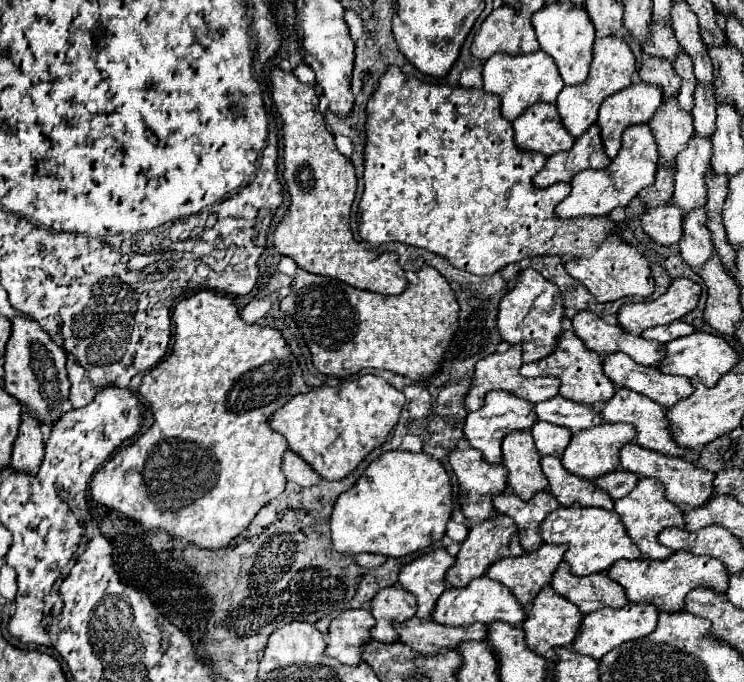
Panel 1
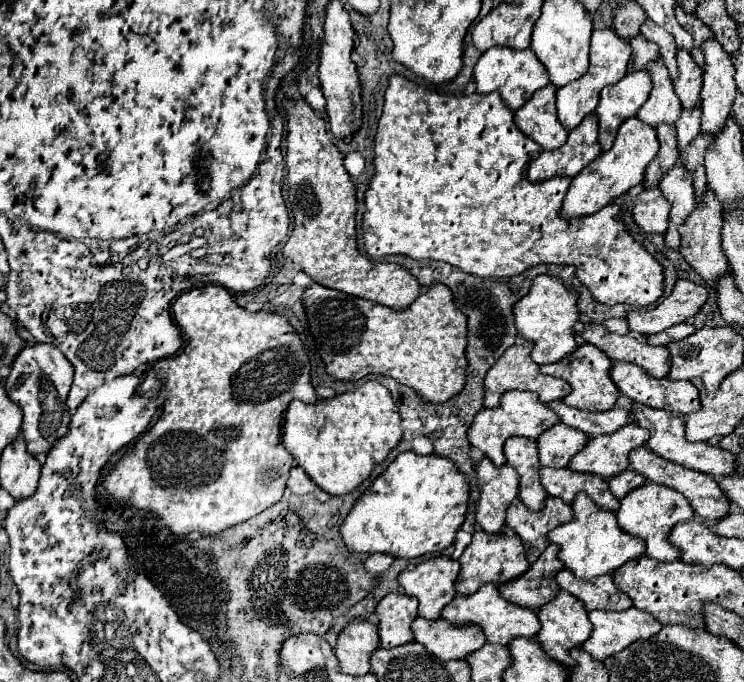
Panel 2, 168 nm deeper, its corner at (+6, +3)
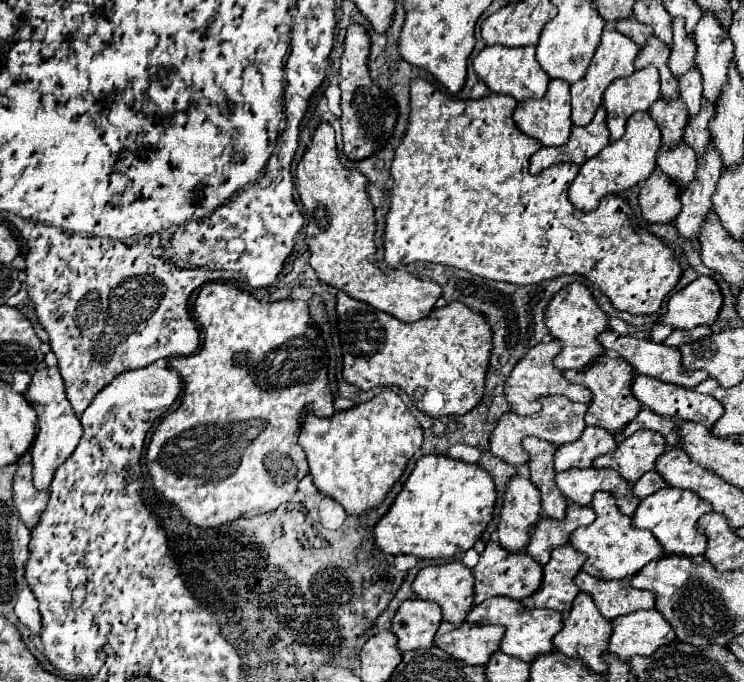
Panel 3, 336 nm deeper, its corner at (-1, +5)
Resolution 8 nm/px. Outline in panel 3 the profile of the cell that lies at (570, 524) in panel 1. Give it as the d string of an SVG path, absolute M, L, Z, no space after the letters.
M603 491L595 493L591 507L597 515L595 521L587 527L579 527L569 537L569 543L579 553L587 555L587 563L583 565L585 573L599 579L625 579L625 577L635 575L649 561L663 557L663 547L659 545L655 535L651 535L651 531L635 529L631 525L631 519L617 509L613 495L603 493Z

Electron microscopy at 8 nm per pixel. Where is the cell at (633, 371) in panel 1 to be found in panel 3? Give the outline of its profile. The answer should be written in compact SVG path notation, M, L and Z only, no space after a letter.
M637 375L637 377L633 379L631 391L633 391L635 399L637 399L643 407L647 407L647 409L651 409L651 411L655 411L655 413L659 413L659 415L673 417L673 419L681 419L681 421L703 423L705 427L711 427L711 425L719 419L719 415L723 413L721 403L719 403L717 399L713 399L711 395L697 393L697 391L689 389L689 387L663 383L663 381L659 381L659 379L655 379L655 377L649 377L649 375Z

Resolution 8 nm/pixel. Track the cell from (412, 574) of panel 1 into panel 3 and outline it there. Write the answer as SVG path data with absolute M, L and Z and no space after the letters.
M451 561L451 563L443 563L443 565L423 567L413 581L413 591L419 599L439 603L443 621L459 625L459 623L463 623L469 607L473 605L473 585L475 585L475 577L471 573L471 569L459 561Z

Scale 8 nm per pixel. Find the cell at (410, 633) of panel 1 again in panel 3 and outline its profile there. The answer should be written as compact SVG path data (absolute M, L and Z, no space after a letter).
M443 621L435 633L435 645L455 659L469 665L485 665L499 649L499 639L503 637L503 627L499 625L475 625L461 623L459 627Z

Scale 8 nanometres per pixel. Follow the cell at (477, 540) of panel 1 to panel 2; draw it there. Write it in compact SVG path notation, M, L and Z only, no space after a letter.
M476 531L472 537L472 543L466 547L464 555L460 557L460 577L456 581L456 591L460 595L472 595L476 593L476 589L480 589L486 583L508 583L514 577L520 577L528 571L530 563L526 561L526 553L524 553L524 545L520 541L520 537L512 531L506 533L498 533L498 535L490 535L486 531Z

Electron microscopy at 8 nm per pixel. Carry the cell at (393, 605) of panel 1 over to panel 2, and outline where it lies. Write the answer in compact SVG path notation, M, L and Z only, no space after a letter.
M390 593L378 603L376 615L380 619L378 629L380 629L380 641L384 649L392 649L414 641L410 625L418 617L416 597Z

